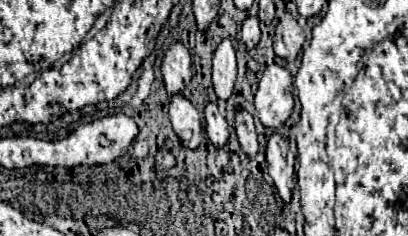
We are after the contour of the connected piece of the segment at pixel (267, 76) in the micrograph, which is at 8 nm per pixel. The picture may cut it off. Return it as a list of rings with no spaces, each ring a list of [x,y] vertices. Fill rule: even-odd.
[[[270,63],[258,83],[254,97],[256,113],[264,127],[278,129],[292,113],[294,107],[294,85],[290,71],[280,63]]]

